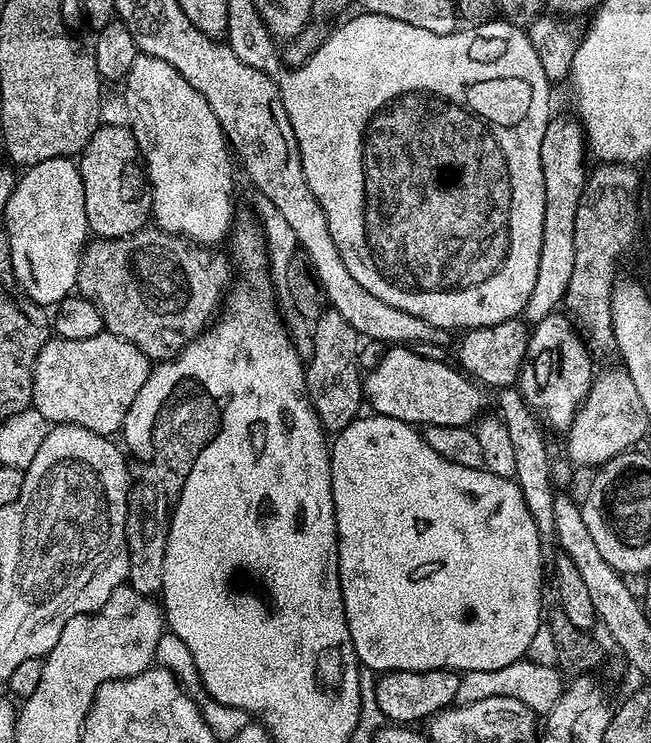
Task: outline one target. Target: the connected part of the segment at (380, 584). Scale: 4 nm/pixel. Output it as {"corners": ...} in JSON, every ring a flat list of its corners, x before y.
{"corners":[[375,414,357,416,342,431,335,433,330,451,342,602,356,658,361,665,367,671,369,668,370,671,376,672,375,674,402,670,425,672,439,668,450,668,453,672,463,674,474,670,502,670,502,666,510,666,525,659,534,634,538,634,538,630,542,627,540,579,544,576,545,565,542,563,539,550,539,532,535,528,534,518,527,509,526,499,515,479,507,480,495,476,484,467,460,466,458,462,447,460,442,454,438,454,438,450,434,450,425,442,419,427,389,416]]}

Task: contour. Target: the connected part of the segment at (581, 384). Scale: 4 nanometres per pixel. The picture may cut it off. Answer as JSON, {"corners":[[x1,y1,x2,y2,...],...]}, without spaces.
{"corners":[[556,310,551,312,548,317,536,322,531,329,528,338,528,356,530,368,532,364,532,376,536,379,540,392,525,391,523,398,528,407,542,417,543,423,548,428,549,426,557,428,560,434,564,434,572,425,576,411,579,410,581,402,586,398,592,385,594,356,586,347,585,341,574,331,569,317,564,314,559,316,559,314,560,312]]}

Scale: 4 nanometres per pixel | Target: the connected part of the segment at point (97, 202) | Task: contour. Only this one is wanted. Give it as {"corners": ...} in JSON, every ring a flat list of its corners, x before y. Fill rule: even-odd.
{"corners":[[101,123,78,157,88,231,101,240,134,234,149,223,152,215,152,194,140,147,132,129,120,124]]}

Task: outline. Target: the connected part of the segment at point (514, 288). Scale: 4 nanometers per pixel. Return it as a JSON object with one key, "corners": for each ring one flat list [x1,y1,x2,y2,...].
{"corners":[[366,11,359,15,338,25,317,48,315,45,308,59,296,66,296,76,292,76,280,92,282,106,286,106,286,118,290,118,298,142,302,174,306,176,314,198,318,198,318,206,322,206,326,214,330,238,334,238,342,262,346,262,346,270,350,270,354,282,358,282,362,290,374,294,374,298,382,298,382,302,406,310,406,314,414,314,439,328,467,330,517,319,523,313,538,277,546,207,541,147,552,112,550,81,546,70,536,72,538,56,528,56,528,47,532,43,528,41,527,31,497,18,485,24,461,27,450,34,430,34,430,30,410,26,410,22,398,22,398,18,376,16]]}

